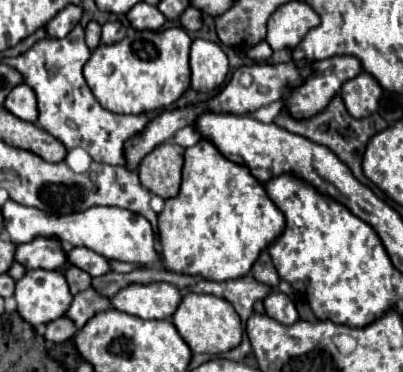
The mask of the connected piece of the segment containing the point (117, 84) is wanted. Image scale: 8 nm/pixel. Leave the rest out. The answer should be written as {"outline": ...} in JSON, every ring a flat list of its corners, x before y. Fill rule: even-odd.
{"outline":[[167,28,167,30,129,30,129,34,113,44,113,46,97,46,85,64,85,80,99,100,101,106,107,110,113,110,117,114,141,114,141,112,151,112,161,106,173,104,187,88,189,88,189,46,191,38,183,28]]}

